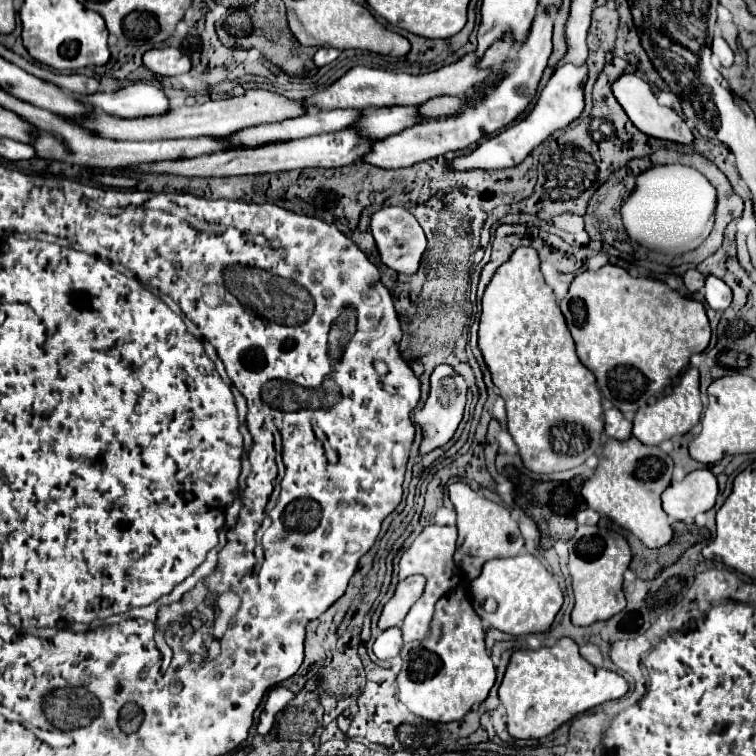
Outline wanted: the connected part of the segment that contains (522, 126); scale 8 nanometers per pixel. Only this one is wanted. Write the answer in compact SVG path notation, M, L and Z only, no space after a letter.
M565 64L557 68L549 80L549 84L543 88L537 104L531 108L527 118L517 120L513 126L505 128L501 134L487 138L479 144L477 150L473 150L467 156L459 156L451 162L451 168L455 170L469 170L469 168L511 168L517 166L527 158L527 154L537 148L541 142L545 142L553 132L567 128L573 120L577 120L585 108L583 98L583 86L587 82L587 64L585 66L573 66Z

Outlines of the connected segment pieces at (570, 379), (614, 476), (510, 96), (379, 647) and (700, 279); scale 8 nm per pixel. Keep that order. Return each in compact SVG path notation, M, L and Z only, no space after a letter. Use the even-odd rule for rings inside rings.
M517 248L513 256L505 264L501 264L491 278L483 296L483 312L479 320L479 348L491 370L493 384L499 388L501 398L507 404L509 434L519 448L523 464L531 472L551 474L569 470L583 464L591 454L599 452L603 434L601 394L597 390L593 372L585 368L575 354L575 342L565 326L553 290L547 286L539 270L539 254L535 248ZM553 432L565 432L565 444L575 446L565 446L565 450L559 450Z
M629 438L625 442L607 440L607 444L603 446L603 450L599 454L599 466L597 466L595 474L583 484L581 494L583 494L589 508L593 508L595 512L599 512L599 514L607 516L609 520L613 520L617 526L621 526L621 528L629 530L631 534L635 534L647 548L661 548L673 536L669 518L661 508L661 494L671 484L671 472L673 472L673 460L671 460L669 454L661 452L661 448L645 446L637 438Z
M543 12L543 14L535 16L529 38L517 50L517 58L513 58L513 62L509 62L509 74L505 74L505 78L501 78L501 82L497 82L497 86L493 90L489 90L489 94L477 94L477 86L473 86L469 90L469 92L473 92L473 98L475 98L473 108L469 106L469 110L461 110L461 114L457 114L457 118L445 118L441 122L425 122L425 124L413 126L409 130L403 130L399 134L377 140L371 148L371 152L363 158L363 162L369 162L379 168L413 166L417 162L445 156L447 152L465 150L471 144L479 142L481 138L491 136L491 134L503 130L507 124L515 122L525 112L525 108L531 104L531 100L537 92L539 80L547 68L547 60L551 54L551 32L553 32L551 14Z
M389 628L389 630L383 630L375 644L373 644L373 652L379 660L387 660L387 658L395 658L399 656L403 648L403 638L401 638L401 630L399 628Z
M691 268L691 270L685 272L683 282L685 282L685 286L687 286L689 292L699 292L703 288L703 284L705 284L705 276L701 272L697 272L695 268Z

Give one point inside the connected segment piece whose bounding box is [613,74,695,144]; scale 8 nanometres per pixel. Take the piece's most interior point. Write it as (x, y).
(633, 93)

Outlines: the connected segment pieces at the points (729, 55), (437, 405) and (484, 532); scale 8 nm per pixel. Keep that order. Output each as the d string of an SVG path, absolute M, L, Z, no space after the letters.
M715 38L713 44L711 44L711 50L713 50L715 62L719 62L723 66L731 66L733 64L733 50L729 48L729 44L723 38Z
M439 364L433 370L433 374L431 374L431 394L429 394L425 406L421 408L421 412L415 412L415 422L423 430L421 454L427 454L427 452L443 446L445 442L449 442L449 438L453 436L453 432L457 430L457 426L459 426L461 418L463 418L465 396L467 396L467 382L465 382L465 378L459 372L455 372L453 366Z
M465 482L451 484L449 486L449 498L455 506L457 528L459 528L455 562L467 574L469 580L477 578L477 574L481 572L481 568L487 560L509 558L509 556L517 556L521 552L521 548L525 546L525 540L519 532L517 522L511 518L509 510L505 506L487 500L483 494L471 490Z

